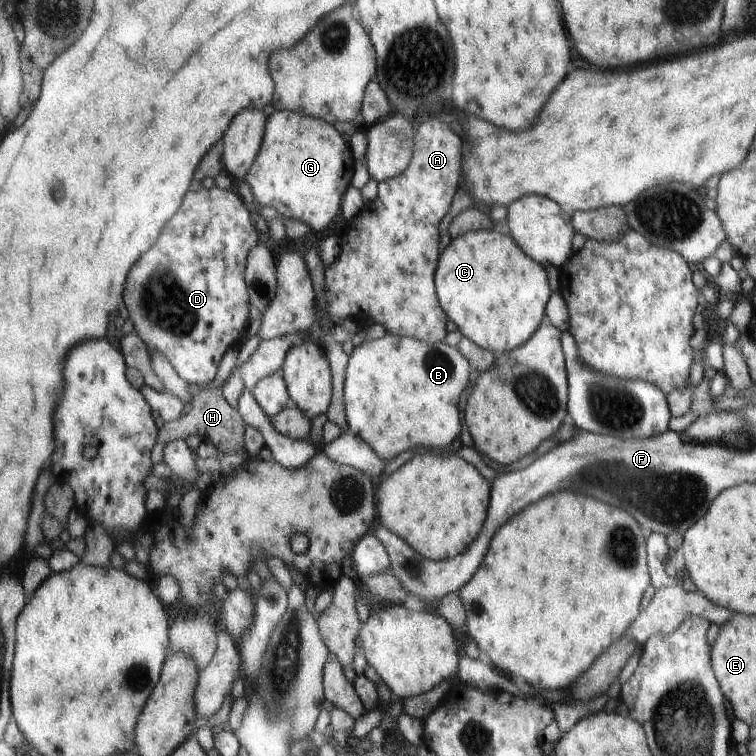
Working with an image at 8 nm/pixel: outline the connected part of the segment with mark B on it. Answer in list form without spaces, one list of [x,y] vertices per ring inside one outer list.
[[[387,334],[381,339],[365,340],[365,342],[353,352],[348,367],[347,381],[345,384],[347,419],[351,424],[351,430],[359,434],[367,443],[370,443],[370,446],[373,446],[373,449],[385,462],[394,460],[394,458],[400,456],[402,452],[408,452],[408,450],[432,451],[436,449],[446,453],[449,446],[452,446],[458,438],[463,436],[462,430],[466,430],[466,422],[462,422],[460,402],[462,402],[462,396],[464,396],[468,384],[470,384],[470,366],[468,366],[468,359],[464,356],[463,351],[450,346],[448,343],[425,343],[414,337],[403,337],[393,334]]]

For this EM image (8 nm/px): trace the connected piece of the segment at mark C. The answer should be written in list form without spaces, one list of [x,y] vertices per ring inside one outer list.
[[[498,228],[470,231],[451,241],[439,264],[437,291],[459,330],[492,352],[510,352],[530,341],[552,292],[546,269]]]

